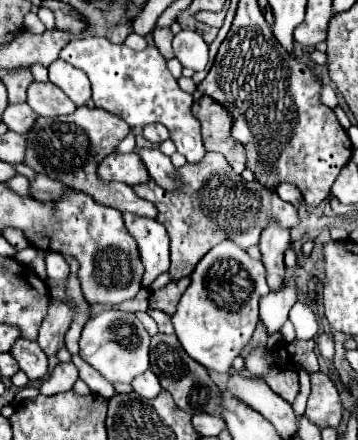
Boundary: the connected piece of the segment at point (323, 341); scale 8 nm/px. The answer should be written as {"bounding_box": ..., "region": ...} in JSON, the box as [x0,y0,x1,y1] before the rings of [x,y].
{"bounding_box":[317,333,333,361],"region":[[[321,333],[319,337],[317,337],[317,347],[319,347],[319,351],[321,351],[321,355],[327,359],[327,361],[331,361],[333,359],[333,335],[329,335],[329,333]]]}

